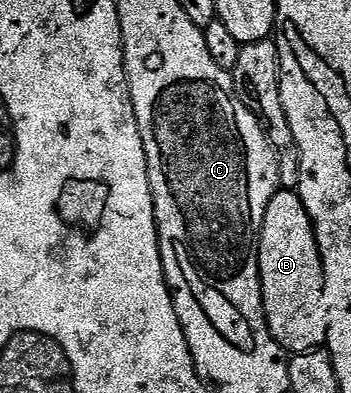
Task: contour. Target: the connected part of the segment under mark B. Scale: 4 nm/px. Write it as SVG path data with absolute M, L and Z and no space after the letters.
M279 188L277 193L272 195L268 207L264 211L262 228L258 230L258 239L256 242L258 251L258 277L262 280L262 309L266 313L266 322L270 328L270 334L281 343L283 349L291 354L309 353L312 349L325 346L326 344L326 306L322 304L322 257L318 254L318 240L314 237L314 223L310 220L308 211L304 207L302 200L298 198L297 192L293 188Z

